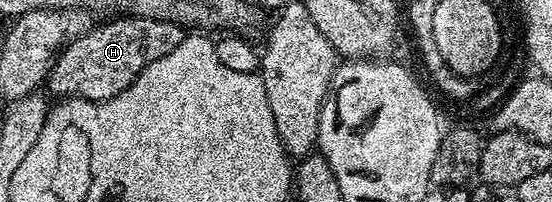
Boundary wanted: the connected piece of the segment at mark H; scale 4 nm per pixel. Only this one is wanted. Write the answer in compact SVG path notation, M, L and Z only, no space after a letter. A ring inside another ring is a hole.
M137 16L111 18L114 19L103 26L91 25L86 33L62 47L50 68L48 90L51 95L86 98L89 102L112 100L128 89L148 64L160 60L160 56L168 56L187 35L177 22Z

